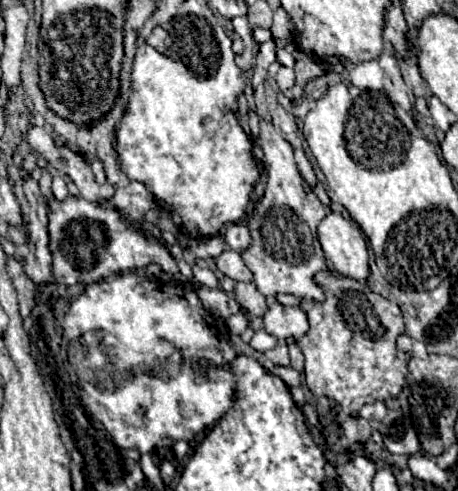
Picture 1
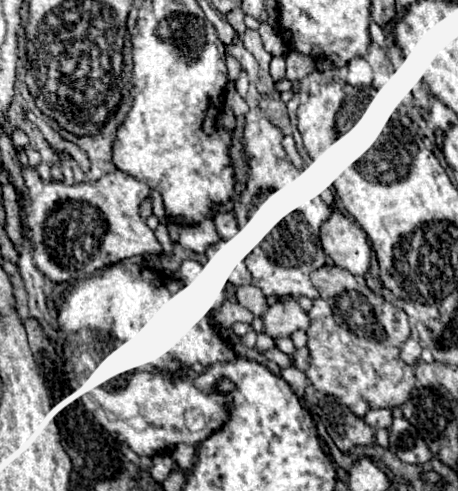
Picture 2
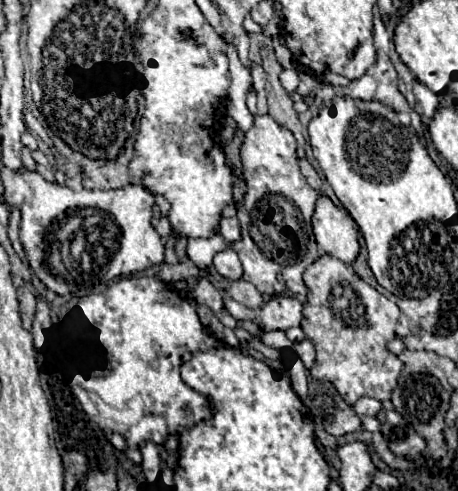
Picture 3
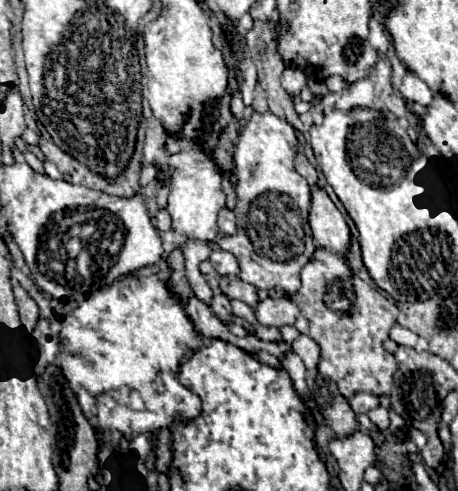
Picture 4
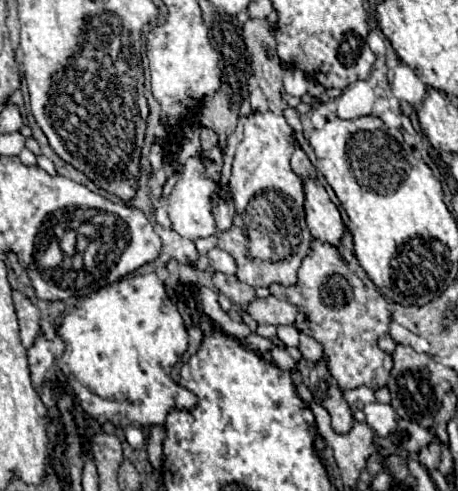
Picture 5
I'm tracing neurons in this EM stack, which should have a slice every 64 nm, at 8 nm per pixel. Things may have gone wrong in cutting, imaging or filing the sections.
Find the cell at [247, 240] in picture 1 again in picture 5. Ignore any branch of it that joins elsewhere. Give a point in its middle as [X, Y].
[225, 213]

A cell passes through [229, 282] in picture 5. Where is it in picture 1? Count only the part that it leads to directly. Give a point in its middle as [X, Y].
[247, 294]

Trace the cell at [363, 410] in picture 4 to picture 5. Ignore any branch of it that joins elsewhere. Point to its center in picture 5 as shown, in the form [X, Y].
[358, 399]

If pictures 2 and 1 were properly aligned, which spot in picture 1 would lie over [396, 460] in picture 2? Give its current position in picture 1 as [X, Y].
[388, 451]

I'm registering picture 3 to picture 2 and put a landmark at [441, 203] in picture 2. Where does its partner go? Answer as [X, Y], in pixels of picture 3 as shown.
[435, 196]

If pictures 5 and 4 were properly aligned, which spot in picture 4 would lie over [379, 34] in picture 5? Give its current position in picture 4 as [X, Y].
[379, 34]

